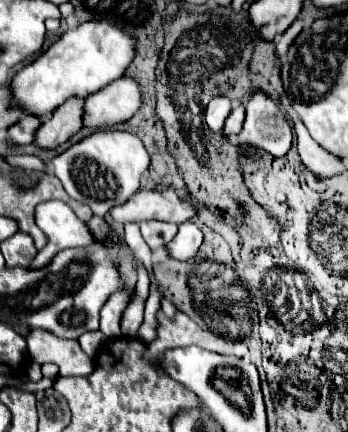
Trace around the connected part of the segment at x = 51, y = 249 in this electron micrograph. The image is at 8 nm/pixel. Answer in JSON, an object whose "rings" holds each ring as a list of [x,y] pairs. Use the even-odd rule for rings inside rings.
{"rings":[[[48,201],[40,203],[35,209],[35,221],[47,235],[49,243],[43,247],[33,259],[31,267],[45,267],[51,257],[67,247],[83,247],[91,241],[91,233],[87,231],[87,223],[77,219],[71,207],[63,201]]]}

